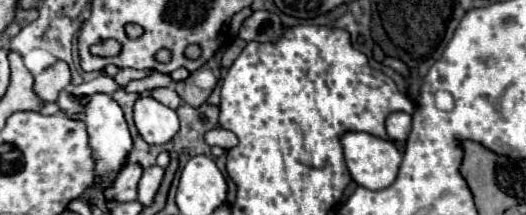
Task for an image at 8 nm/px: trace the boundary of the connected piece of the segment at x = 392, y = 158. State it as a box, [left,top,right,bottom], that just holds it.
[341,132,401,190]

